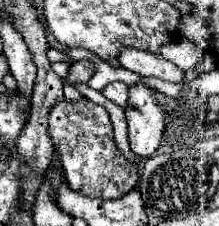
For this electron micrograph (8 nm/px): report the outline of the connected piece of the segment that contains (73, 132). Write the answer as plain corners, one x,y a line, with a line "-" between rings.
86,98
78,102
58,102
48,116
48,128
54,146
60,152
64,178
68,186
84,196
114,200
128,194
138,182
138,170
116,148
110,116
104,106

